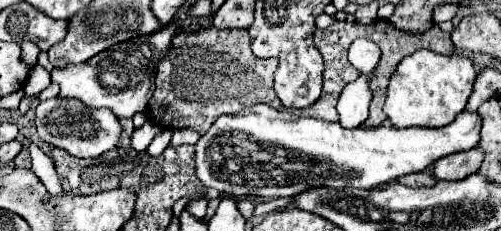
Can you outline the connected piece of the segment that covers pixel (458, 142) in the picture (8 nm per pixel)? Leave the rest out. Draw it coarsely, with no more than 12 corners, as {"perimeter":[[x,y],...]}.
{"perimeter":[[255,104],[195,144],[219,194],[371,188],[475,148],[481,118],[343,128]]}

